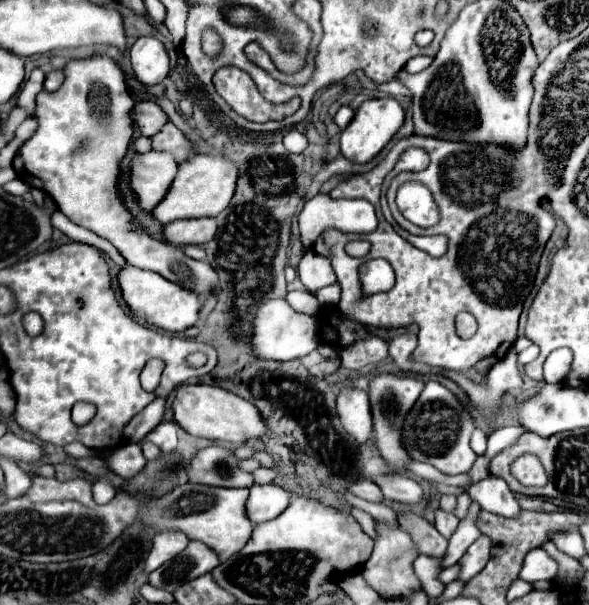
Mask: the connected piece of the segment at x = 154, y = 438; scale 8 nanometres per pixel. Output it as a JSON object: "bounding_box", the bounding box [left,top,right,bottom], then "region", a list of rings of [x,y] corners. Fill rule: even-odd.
{"bounding_box":[146,422,176,454],"region":[[[160,422],[152,432],[146,434],[146,440],[156,444],[164,454],[170,454],[176,448],[176,422]]]}

